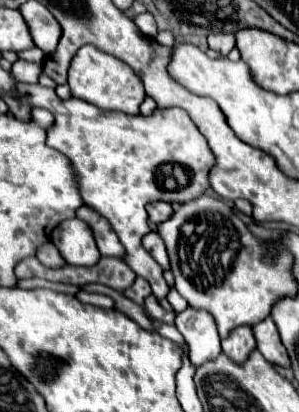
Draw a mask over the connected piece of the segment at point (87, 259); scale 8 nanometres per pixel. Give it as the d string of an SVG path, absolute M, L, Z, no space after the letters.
M78 217L62 221L52 233L52 243L68 265L96 265L100 259L92 229L88 229Z

